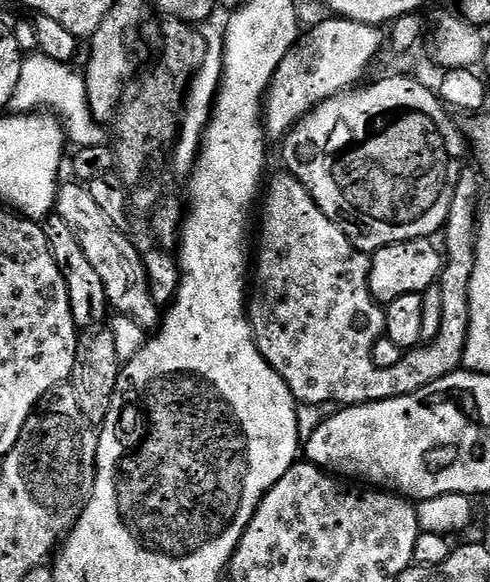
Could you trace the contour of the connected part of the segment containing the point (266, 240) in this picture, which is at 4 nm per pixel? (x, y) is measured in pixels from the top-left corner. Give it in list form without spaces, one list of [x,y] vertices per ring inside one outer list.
[[[287,172],[276,174],[273,178],[271,175],[270,181],[266,186],[266,197],[263,199],[263,202],[264,223],[260,226],[260,255],[257,258],[255,255],[254,258],[254,278],[256,274],[256,283],[251,283],[250,286],[248,319],[252,325],[252,336],[255,338],[258,348],[262,352],[262,356],[270,364],[270,368],[274,368],[274,372],[278,372],[278,376],[282,376],[282,380],[286,380],[286,384],[290,388],[292,395],[296,397],[297,403],[305,406],[332,406],[335,404],[340,408],[361,406],[367,402],[381,402],[382,400],[390,400],[398,396],[413,394],[430,384],[434,384],[437,375],[433,371],[412,370],[412,366],[408,363],[408,360],[400,361],[394,368],[386,368],[385,370],[378,368],[378,364],[374,360],[372,353],[376,347],[377,340],[385,337],[385,307],[377,302],[374,295],[370,292],[370,268],[372,267],[372,259],[369,255],[364,254],[360,250],[356,250],[354,244],[350,244],[346,232],[342,232],[342,228],[338,228],[338,224],[334,224],[334,220],[330,220],[330,216],[326,216],[326,212],[322,212],[322,208],[318,208],[318,204],[314,204],[310,192],[306,192],[304,185],[293,174]]]

